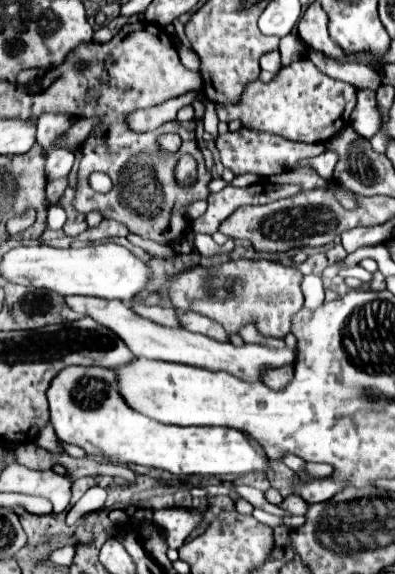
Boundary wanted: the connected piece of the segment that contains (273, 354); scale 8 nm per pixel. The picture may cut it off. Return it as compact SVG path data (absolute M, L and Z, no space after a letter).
M65 296L65 304L71 310L91 316L95 322L113 330L129 346L129 350L135 356L145 356L151 360L179 362L179 364L189 364L189 366L197 366L197 368L207 368L207 370L223 370L227 374L233 374L235 378L241 378L243 382L261 382L261 374L265 368L285 366L287 362L295 360L295 354L289 348L271 350L271 348L259 346L259 344L245 344L245 346L237 348L231 342L217 342L209 336L193 334L183 328L159 326L151 320L137 316L121 300L103 300L103 298L91 298L91 296Z

